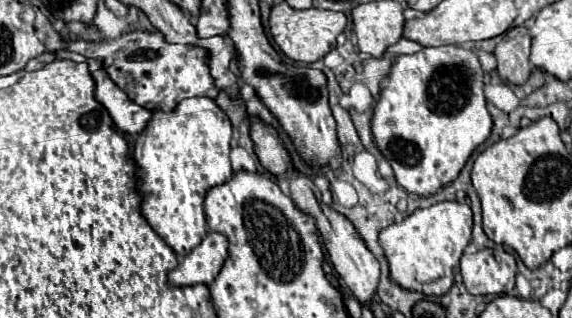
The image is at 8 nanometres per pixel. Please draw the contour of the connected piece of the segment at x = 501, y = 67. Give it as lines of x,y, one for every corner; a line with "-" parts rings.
513,27
501,35
493,55
497,59
497,73
503,81
521,85
531,73
529,65
531,37
527,27

